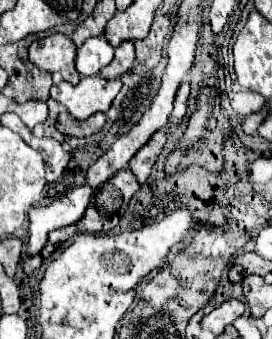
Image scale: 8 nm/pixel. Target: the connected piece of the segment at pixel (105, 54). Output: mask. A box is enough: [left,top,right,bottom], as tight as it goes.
[76,38,114,76]

